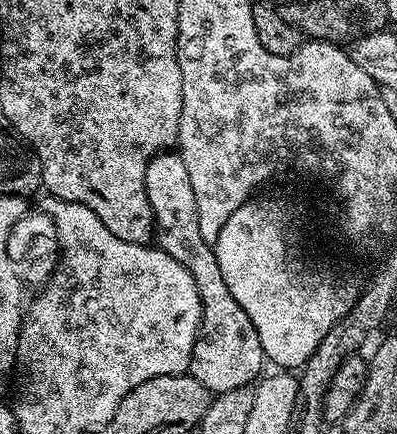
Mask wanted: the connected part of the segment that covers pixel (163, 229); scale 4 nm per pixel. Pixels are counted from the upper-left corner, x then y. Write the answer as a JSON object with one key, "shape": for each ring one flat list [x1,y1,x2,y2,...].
{"shape":[[162,152,149,160,145,177,145,191,147,200,153,209,156,245,165,250,167,256,171,256,171,260,179,260,179,264,183,264,183,268,187,268,187,272,191,272,191,276,195,280,195,288,199,288,201,326,197,330,197,339,191,352,188,373,192,374,195,380,199,380,199,384,203,384,206,390,214,395,246,389,250,384,258,381,259,375,262,373,262,371,260,372,261,365,266,365,267,359,259,344,259,332,255,332,255,324,251,324,247,312,243,312,243,308,239,308,235,296,231,296,231,288,227,288,227,280,223,280,223,272,219,272,216,249,207,240,203,240,203,235,199,232,199,212,195,208,195,188,191,188,191,176,187,176,187,164,183,164,180,153]]}

